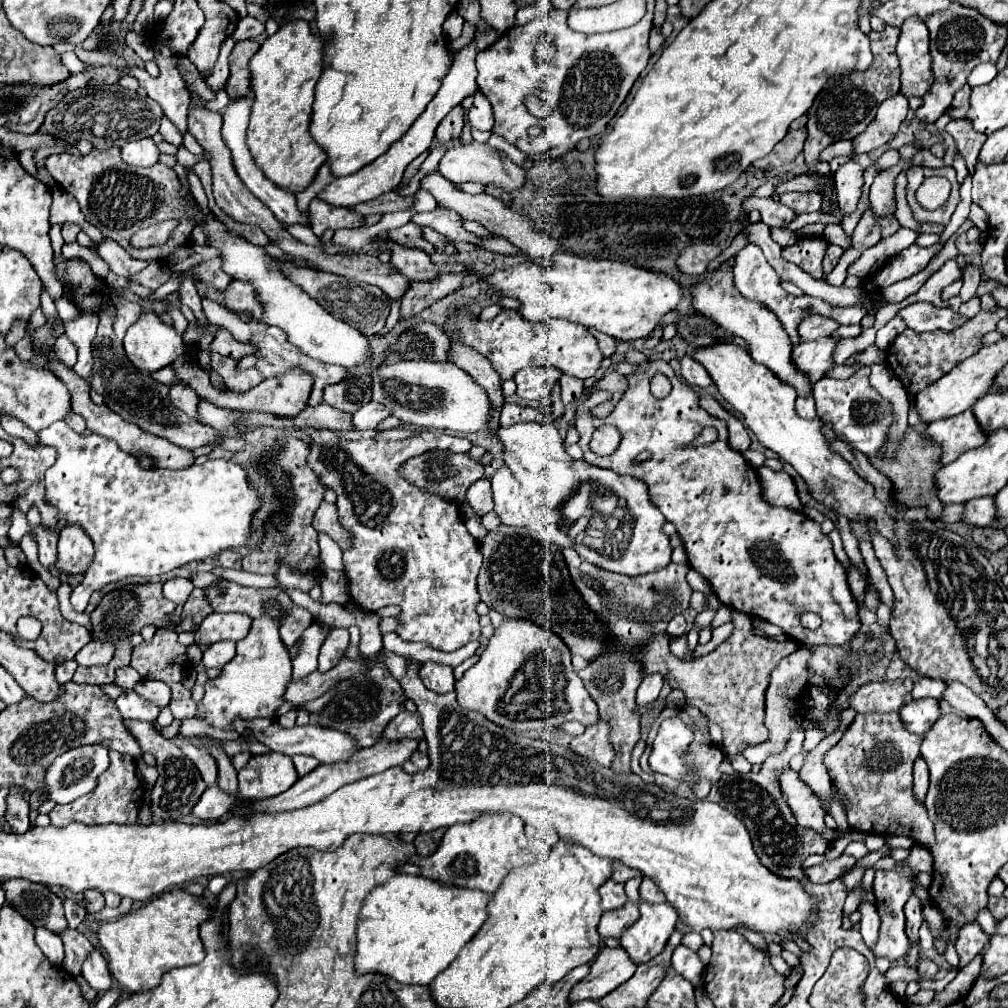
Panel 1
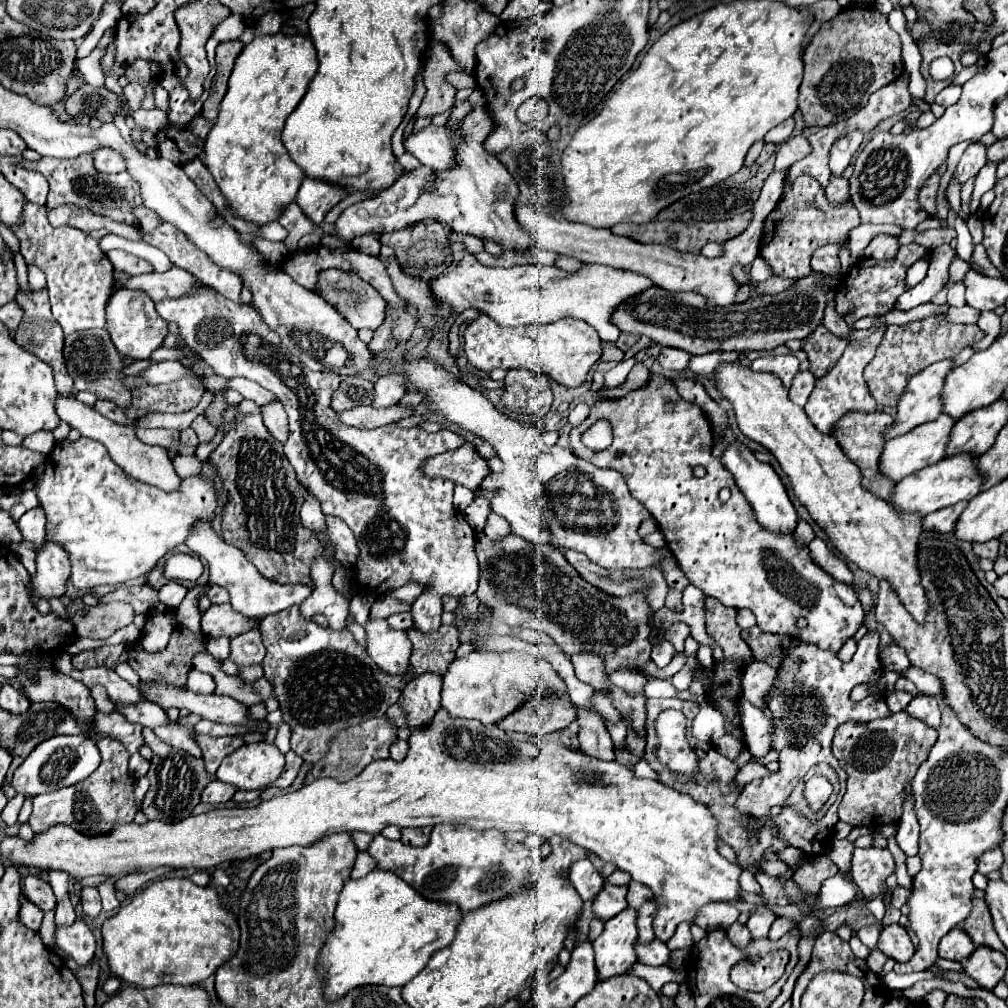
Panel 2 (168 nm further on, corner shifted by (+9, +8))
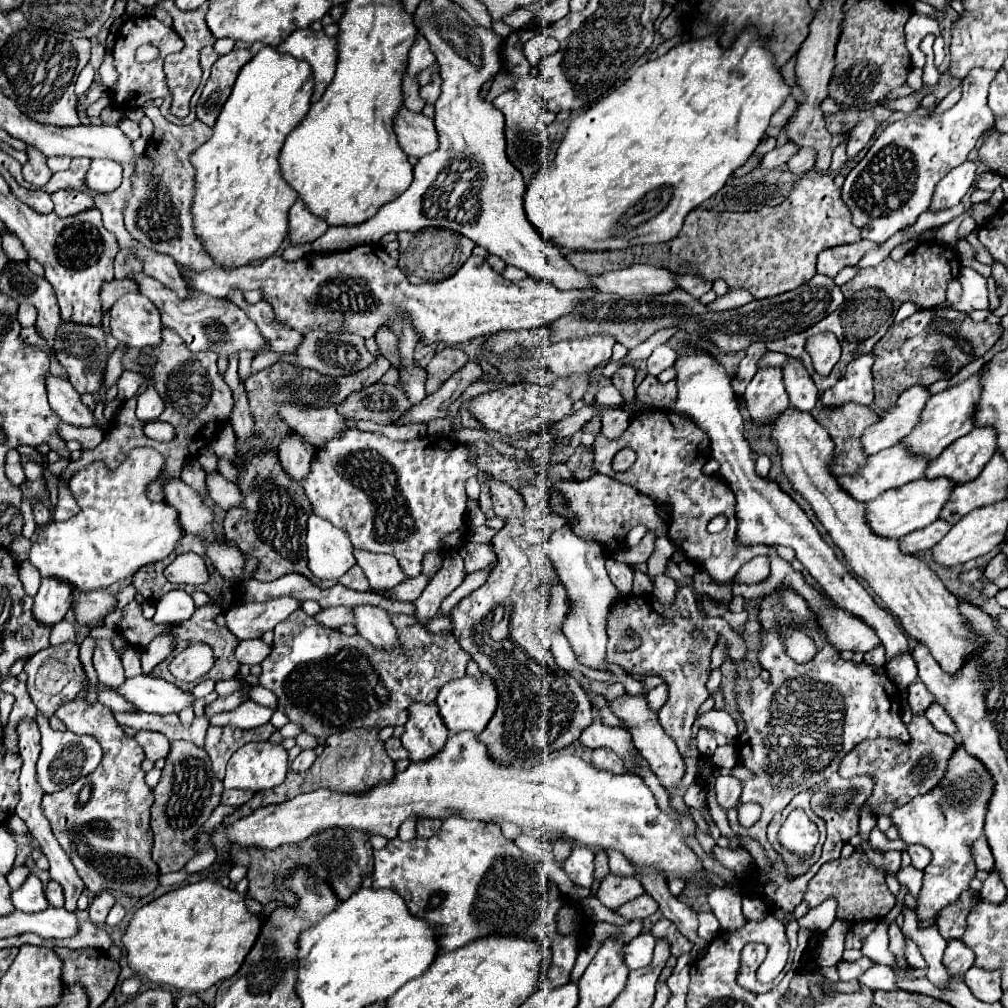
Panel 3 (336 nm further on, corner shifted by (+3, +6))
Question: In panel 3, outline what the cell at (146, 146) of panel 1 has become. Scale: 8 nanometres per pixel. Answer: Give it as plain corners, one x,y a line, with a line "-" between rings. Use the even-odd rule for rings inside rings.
92,161
86,173
86,187
90,191
114,191
122,181
122,167
116,161

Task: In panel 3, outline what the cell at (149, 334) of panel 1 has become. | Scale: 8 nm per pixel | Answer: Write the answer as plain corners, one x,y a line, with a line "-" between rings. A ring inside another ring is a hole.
140,293
122,295
110,309
112,335
128,347
146,349
162,339
162,321
158,309

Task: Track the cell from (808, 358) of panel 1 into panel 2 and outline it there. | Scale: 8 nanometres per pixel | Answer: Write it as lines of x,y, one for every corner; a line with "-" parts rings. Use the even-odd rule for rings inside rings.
766,353
762,357
756,357
750,363
750,367
754,371
770,371
770,373
776,373
782,379
782,385
784,387
790,387
792,385
794,375
798,373
798,365
800,365
800,361
792,353
786,353
786,355

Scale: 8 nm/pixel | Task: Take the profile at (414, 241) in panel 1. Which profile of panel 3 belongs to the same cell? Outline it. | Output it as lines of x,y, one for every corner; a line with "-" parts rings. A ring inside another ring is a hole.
420,229
420,231
402,231
398,233
400,241
400,269
406,273
410,283
430,283
430,281
444,281
452,277
472,255
474,241
462,237
450,229

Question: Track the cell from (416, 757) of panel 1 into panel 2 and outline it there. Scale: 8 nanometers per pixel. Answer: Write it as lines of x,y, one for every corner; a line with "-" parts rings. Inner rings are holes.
398,739
398,741
394,741
392,743
392,747
390,747
390,757
394,759
394,761
402,761
404,757
406,757
406,753
408,753
408,741
402,741
402,739

